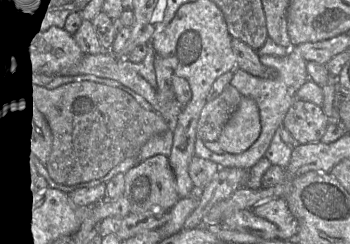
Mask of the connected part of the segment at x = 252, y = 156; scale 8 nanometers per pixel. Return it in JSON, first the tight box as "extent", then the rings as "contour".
{"extent":[194,46,309,170],"contour":[[[292,46],[289,49],[288,54],[283,57],[261,55],[260,61],[267,68],[273,68],[276,71],[276,78],[265,79],[252,76],[246,71],[236,68],[233,71],[233,77],[230,83],[241,93],[242,96],[252,98],[257,103],[261,122],[261,133],[259,138],[252,146],[250,146],[250,148],[241,154],[223,153],[221,155],[208,150],[205,147],[204,142],[197,138],[194,147],[195,156],[210,160],[216,163],[220,168],[242,168],[246,170],[249,170],[258,163],[261,158],[265,157],[265,153],[276,130],[282,126],[287,111],[297,99],[297,91],[309,80],[309,77],[306,69],[307,62],[301,56],[297,46]]]}

